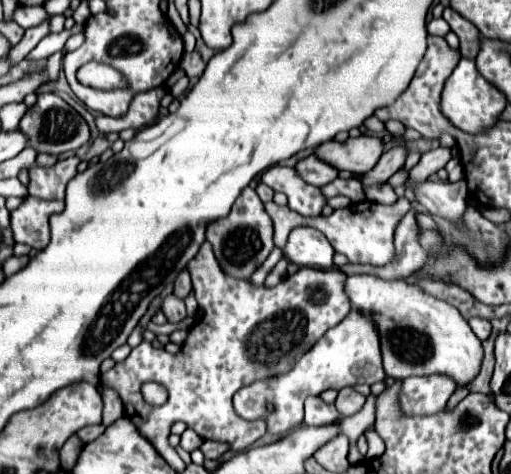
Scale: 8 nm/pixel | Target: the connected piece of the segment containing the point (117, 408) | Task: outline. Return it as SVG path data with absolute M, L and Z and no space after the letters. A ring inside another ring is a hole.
M103 388L103 402L105 402L103 424L109 426L111 422L115 422L117 418L123 416L123 404L121 404L121 398L117 396L117 392L107 390L107 388Z

